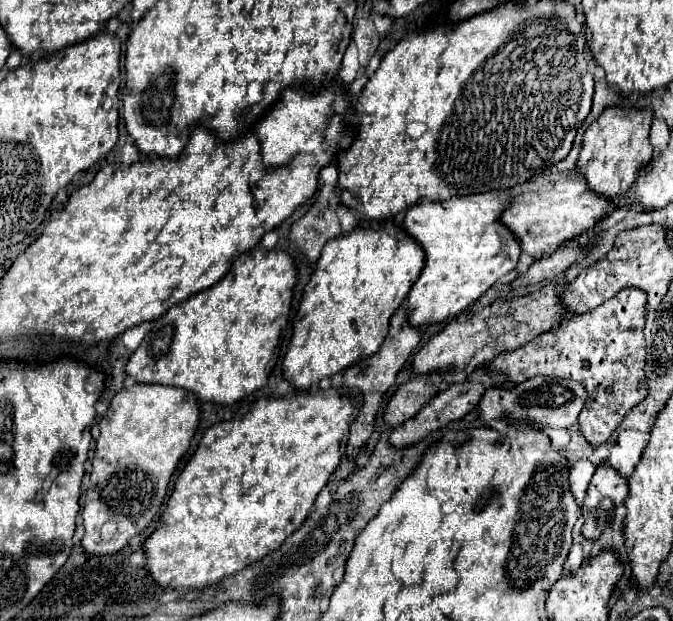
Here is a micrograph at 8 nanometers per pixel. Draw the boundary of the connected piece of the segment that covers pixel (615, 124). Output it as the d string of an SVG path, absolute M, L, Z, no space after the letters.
M608 107L586 129L576 171L586 177L588 189L600 193L604 199L610 201L616 195L624 195L634 185L640 169L652 159L652 145L648 141L650 125L652 125L650 109L636 111L636 109Z

